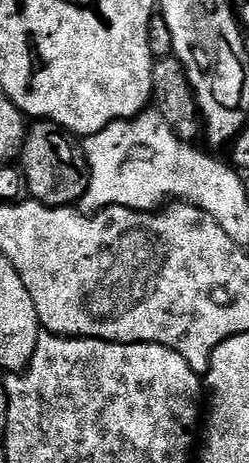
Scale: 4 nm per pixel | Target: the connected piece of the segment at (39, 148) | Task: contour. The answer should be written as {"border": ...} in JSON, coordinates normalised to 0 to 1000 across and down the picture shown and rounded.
{"border":[[[141,259],[112,270],[108,300],[84,326],[88,350],[84,374],[104,417],[169,445],[297,447],[349,410],[357,369],[333,326],[305,300],[221,263]]]}

